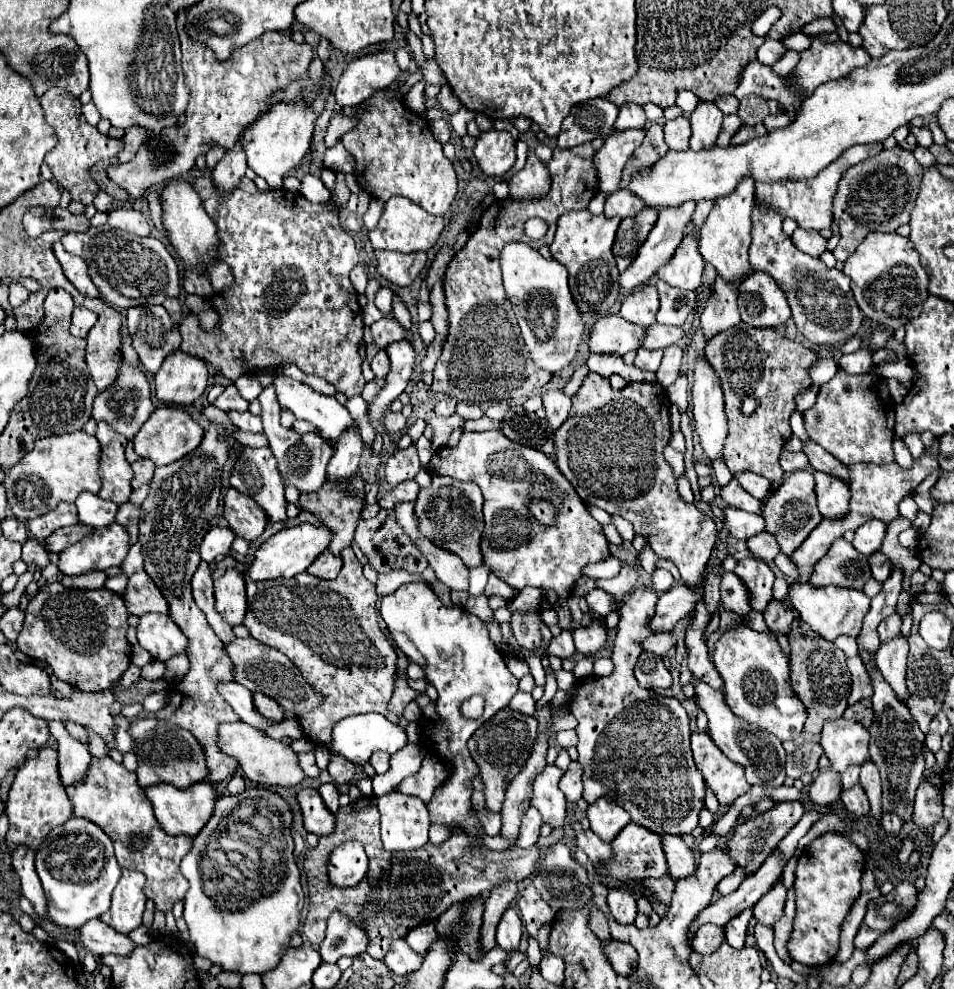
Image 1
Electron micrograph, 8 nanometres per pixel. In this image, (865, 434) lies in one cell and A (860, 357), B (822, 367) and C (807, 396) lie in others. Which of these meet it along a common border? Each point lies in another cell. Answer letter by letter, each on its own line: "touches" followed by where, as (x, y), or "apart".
A: touches (853, 373)
B: touches (830, 379)
C: touches (814, 403)

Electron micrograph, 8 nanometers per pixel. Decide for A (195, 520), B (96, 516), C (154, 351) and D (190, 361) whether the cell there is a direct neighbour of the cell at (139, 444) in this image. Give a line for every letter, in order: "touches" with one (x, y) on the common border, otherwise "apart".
A: touches (184, 455)
B: apart
C: apart
D: touches (173, 405)

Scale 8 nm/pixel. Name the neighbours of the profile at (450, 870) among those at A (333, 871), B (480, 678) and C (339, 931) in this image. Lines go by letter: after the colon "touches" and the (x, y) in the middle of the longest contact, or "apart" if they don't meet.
A: touches (328, 857)
B: touches (468, 833)
C: touches (349, 921)

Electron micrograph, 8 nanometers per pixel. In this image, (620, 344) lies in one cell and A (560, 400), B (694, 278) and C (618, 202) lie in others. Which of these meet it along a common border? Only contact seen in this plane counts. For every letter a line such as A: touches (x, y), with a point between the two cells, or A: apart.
A: apart
B: apart
C: apart

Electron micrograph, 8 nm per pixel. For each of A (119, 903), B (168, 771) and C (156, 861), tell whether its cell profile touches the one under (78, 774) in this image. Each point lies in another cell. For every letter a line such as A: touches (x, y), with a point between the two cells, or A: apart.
A: apart
B: apart
C: touches (84, 777)

